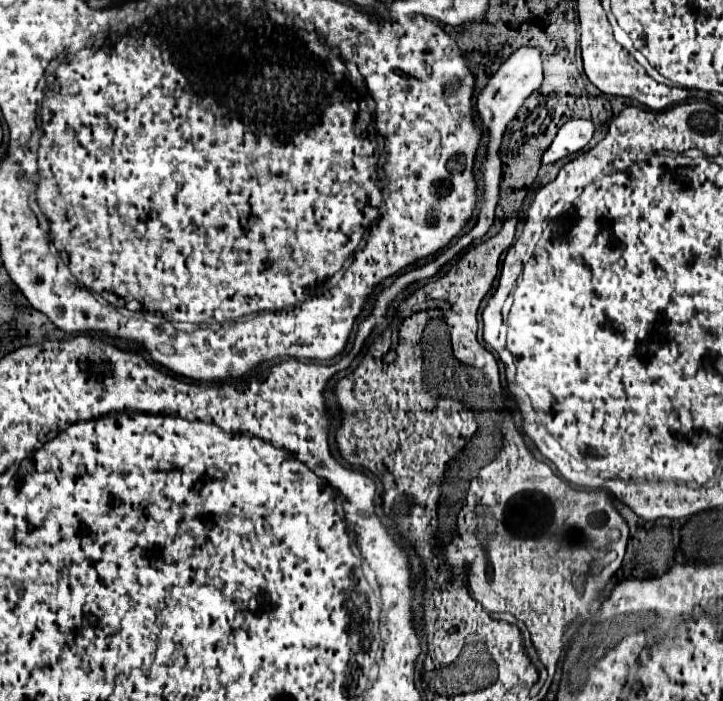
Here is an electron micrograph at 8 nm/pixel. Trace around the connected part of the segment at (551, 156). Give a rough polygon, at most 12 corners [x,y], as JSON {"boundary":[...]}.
{"boundary":[[569,120],[559,128],[541,164],[553,164],[589,144],[591,120]]}

